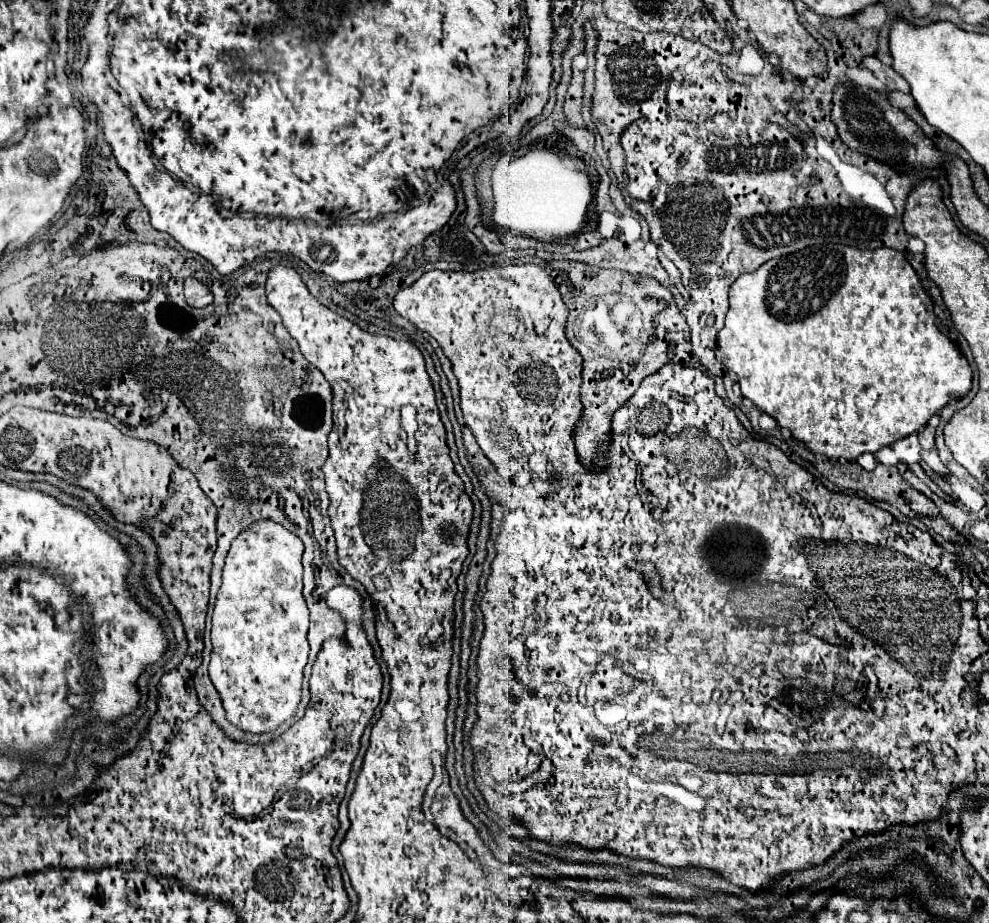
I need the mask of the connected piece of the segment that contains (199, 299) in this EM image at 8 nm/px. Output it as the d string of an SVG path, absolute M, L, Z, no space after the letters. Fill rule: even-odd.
M187 277L185 279L185 299L191 307L207 307L213 301L213 293L201 281Z

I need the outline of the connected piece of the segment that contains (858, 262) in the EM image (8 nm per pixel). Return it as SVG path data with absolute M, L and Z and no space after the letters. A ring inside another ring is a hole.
M813 245L797 253L769 259L763 267L749 275L741 275L729 289L729 311L725 325L717 335L717 359L737 375L743 397L753 401L761 411L771 415L779 427L789 429L791 435L807 445L807 449L825 459L845 457L855 461L863 453L877 453L881 447L895 443L911 433L917 433L929 417L933 417L951 399L965 397L971 389L971 367L963 353L941 333L939 321L933 313L933 303L921 287L921 279L913 271L905 253L895 249L861 251L847 245Z

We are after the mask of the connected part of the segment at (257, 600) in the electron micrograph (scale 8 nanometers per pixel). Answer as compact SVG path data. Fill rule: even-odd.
M259 521L243 531L231 545L223 569L223 585L215 599L211 641L213 653L209 663L209 677L221 695L225 717L229 723L245 733L273 733L289 721L301 701L303 669L307 665L309 643L309 611L299 589L299 565L303 543L291 531L275 521Z

